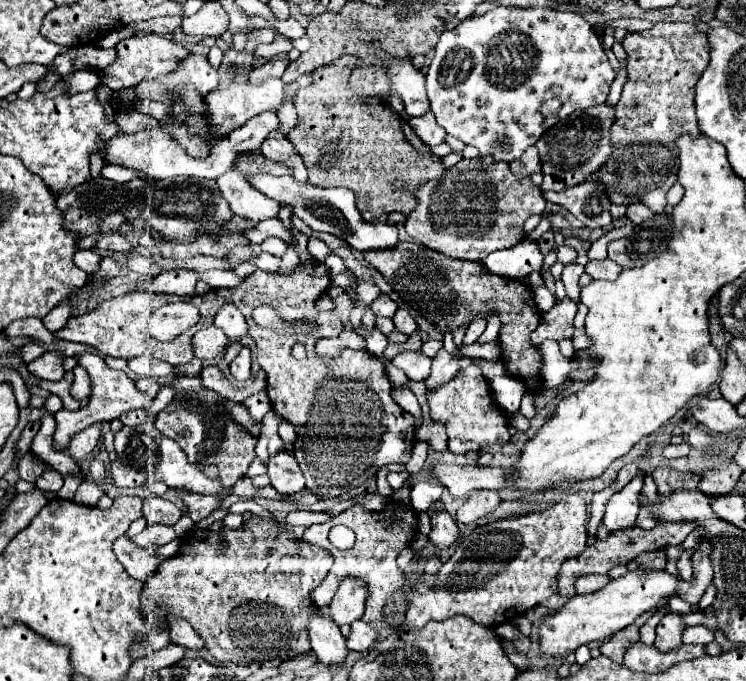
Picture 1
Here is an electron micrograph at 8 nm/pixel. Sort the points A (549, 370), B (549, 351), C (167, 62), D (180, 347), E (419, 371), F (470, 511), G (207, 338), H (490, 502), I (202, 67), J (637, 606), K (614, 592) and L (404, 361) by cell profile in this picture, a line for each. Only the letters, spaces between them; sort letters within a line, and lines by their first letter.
A B
C
D
E L
F H
G
I
J K

